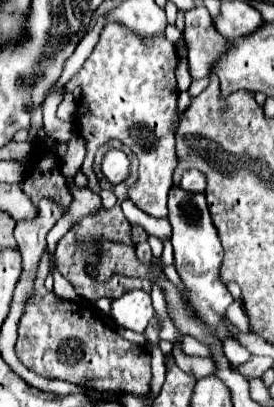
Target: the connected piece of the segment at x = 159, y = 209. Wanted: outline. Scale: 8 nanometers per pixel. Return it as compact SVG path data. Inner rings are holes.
M109 23L105 25L97 47L83 63L81 71L65 85L65 89L79 87L75 125L87 147L81 171L89 179L89 189L100 189L91 169L97 147L107 143L107 137L119 139L137 155L141 163L147 163L147 179L141 179L133 187L133 205L157 219L167 217L167 193L177 165L173 149L173 123L179 121L179 89L175 79L177 61L179 57L175 45L167 41L165 33L161 33L161 37L153 37L153 41L141 41L141 37L125 29L125 25Z

